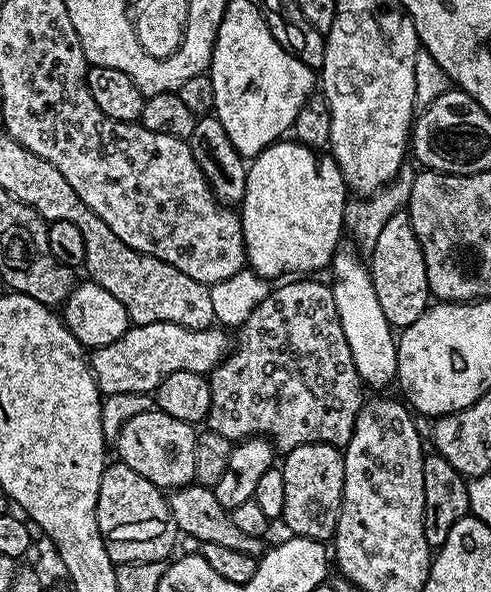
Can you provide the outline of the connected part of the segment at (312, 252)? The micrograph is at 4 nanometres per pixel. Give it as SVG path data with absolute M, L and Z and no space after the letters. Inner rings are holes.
M277 141L270 144L247 164L246 193L239 212L247 266L269 281L295 276L292 275L295 271L316 273L312 271L320 271L323 267L325 270L335 257L337 248L341 246L340 234L343 236L346 231L344 204L349 202L350 188L344 182L339 165L331 154L319 155L297 141L288 142Z

